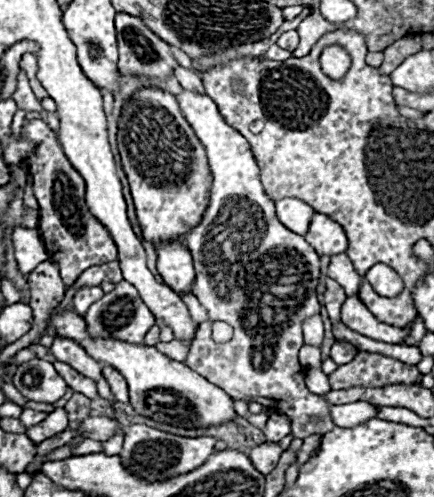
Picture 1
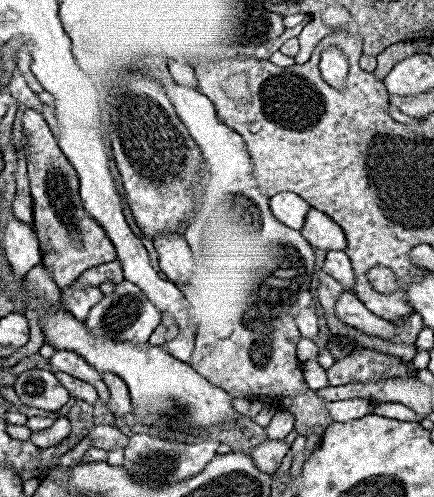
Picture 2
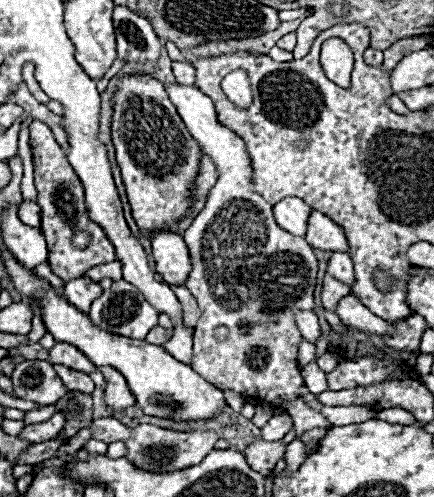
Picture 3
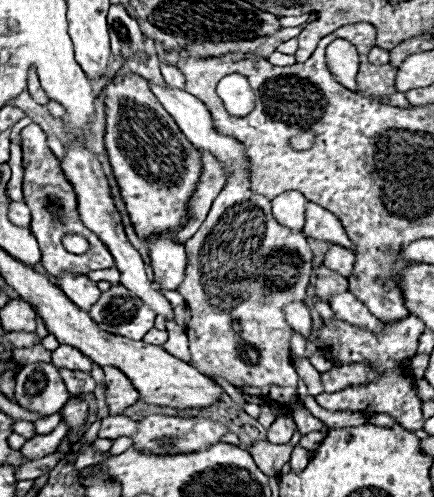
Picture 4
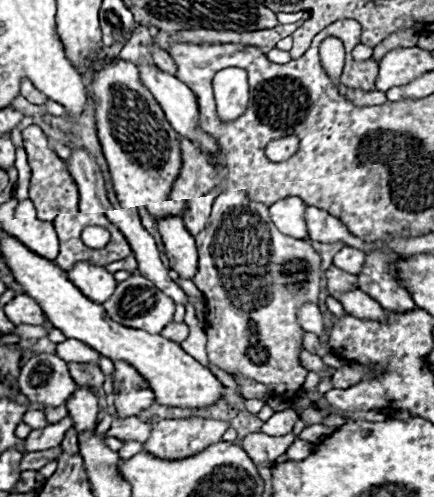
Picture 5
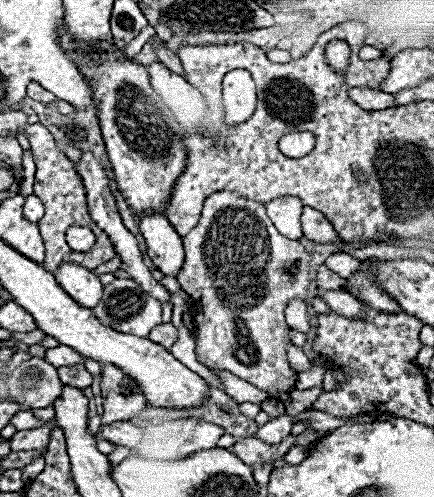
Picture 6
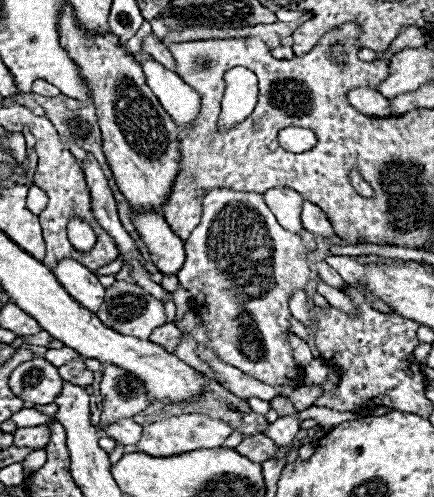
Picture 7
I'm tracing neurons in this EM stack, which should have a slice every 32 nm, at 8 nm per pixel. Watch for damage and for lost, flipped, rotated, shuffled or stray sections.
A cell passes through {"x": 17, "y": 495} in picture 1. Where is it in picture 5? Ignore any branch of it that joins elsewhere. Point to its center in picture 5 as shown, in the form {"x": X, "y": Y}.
{"x": 7, "y": 474}

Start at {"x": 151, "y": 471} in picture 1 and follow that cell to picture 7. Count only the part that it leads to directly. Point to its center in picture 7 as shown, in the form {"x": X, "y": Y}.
{"x": 176, "y": 435}

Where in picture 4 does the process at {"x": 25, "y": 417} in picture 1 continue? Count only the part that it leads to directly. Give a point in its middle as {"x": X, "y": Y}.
{"x": 46, "y": 425}

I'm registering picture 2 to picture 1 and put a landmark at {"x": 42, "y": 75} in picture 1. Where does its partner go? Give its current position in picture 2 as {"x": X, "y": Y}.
{"x": 37, "y": 68}

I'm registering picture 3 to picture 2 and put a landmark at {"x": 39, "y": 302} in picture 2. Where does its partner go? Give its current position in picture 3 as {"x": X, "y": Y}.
{"x": 44, "y": 293}

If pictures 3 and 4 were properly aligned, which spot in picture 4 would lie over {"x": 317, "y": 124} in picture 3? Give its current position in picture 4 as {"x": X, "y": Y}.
{"x": 321, "y": 122}

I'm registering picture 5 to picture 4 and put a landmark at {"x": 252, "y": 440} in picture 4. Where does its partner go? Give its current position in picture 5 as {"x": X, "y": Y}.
{"x": 247, "y": 435}

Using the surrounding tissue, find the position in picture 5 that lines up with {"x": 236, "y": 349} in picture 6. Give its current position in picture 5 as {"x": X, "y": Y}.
{"x": 245, "y": 347}

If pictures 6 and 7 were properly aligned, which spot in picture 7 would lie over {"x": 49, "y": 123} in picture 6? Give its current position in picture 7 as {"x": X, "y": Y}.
{"x": 53, "y": 117}

